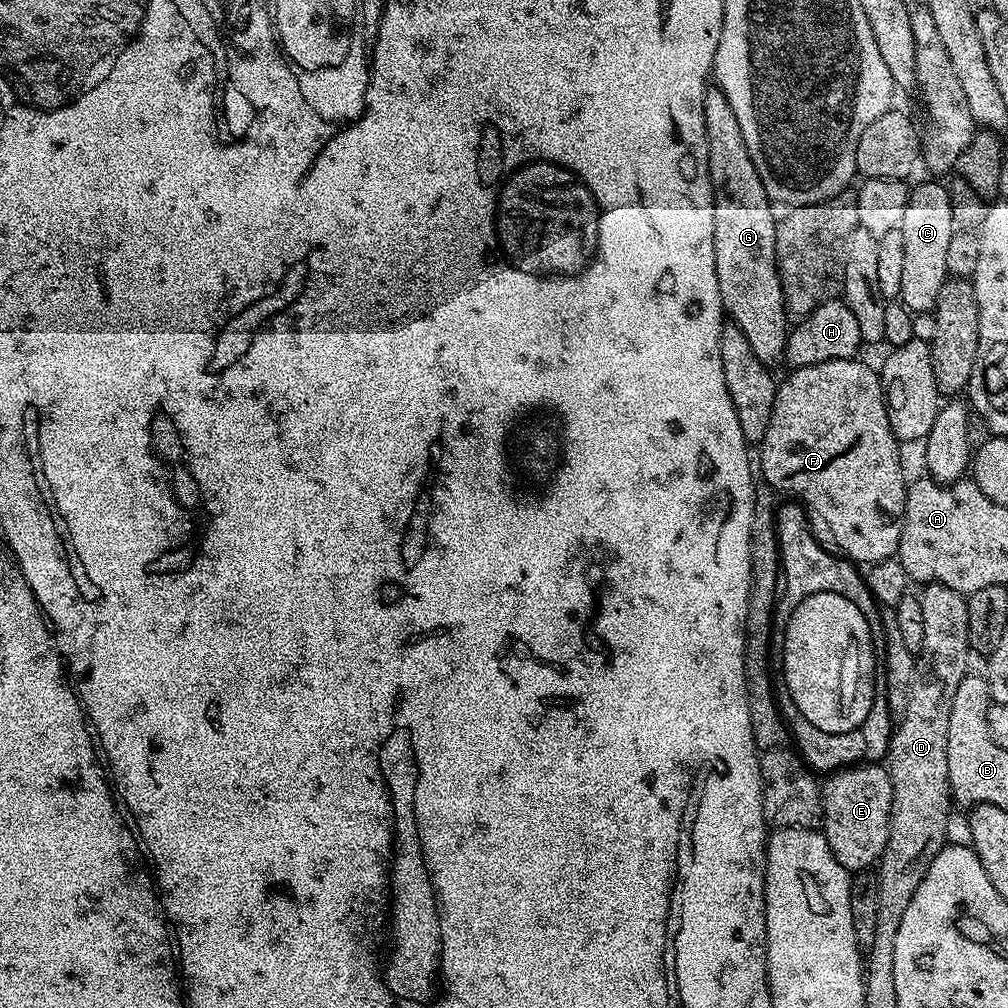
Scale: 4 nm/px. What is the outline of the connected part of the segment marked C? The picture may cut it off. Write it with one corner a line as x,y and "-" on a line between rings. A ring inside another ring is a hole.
920,184
913,187
906,202
906,215
899,227
902,234
903,265
902,290
899,303
905,304
913,314
935,313
938,293
949,279
946,270
946,249
954,231
952,223
952,197
949,189
940,184

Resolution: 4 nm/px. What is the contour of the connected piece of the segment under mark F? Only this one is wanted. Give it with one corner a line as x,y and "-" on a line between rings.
853,358
851,360
831,360
821,364
808,364
804,368
797,368
789,371
789,373
785,380
781,379
779,381
776,397
774,398
774,410
770,414
770,426
758,445
758,451
760,451
758,472
759,475
760,472
764,475
763,483
777,493
789,492
792,495
789,497
803,502
813,513
816,511
820,515
821,522
832,531
832,536
836,539
837,544
835,547
847,559
857,565
871,566
883,560
893,559
900,550
900,535
904,525
904,507
906,506
908,490
906,479
904,480
904,468
900,465
900,448
902,448
902,444
890,430
888,407
884,401
884,387
880,385
877,369
875,367
871,368
868,364
863,364
860,358

